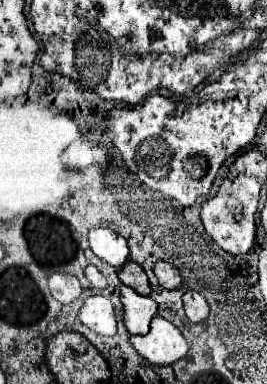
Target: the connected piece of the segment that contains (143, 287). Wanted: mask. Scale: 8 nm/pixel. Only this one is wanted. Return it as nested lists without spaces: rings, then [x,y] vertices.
[[[127,261],[119,271],[119,281],[125,283],[127,287],[135,289],[139,295],[149,295],[151,293],[151,287],[149,287],[149,281],[147,281],[147,275],[143,271],[141,265],[137,265],[135,261]]]

